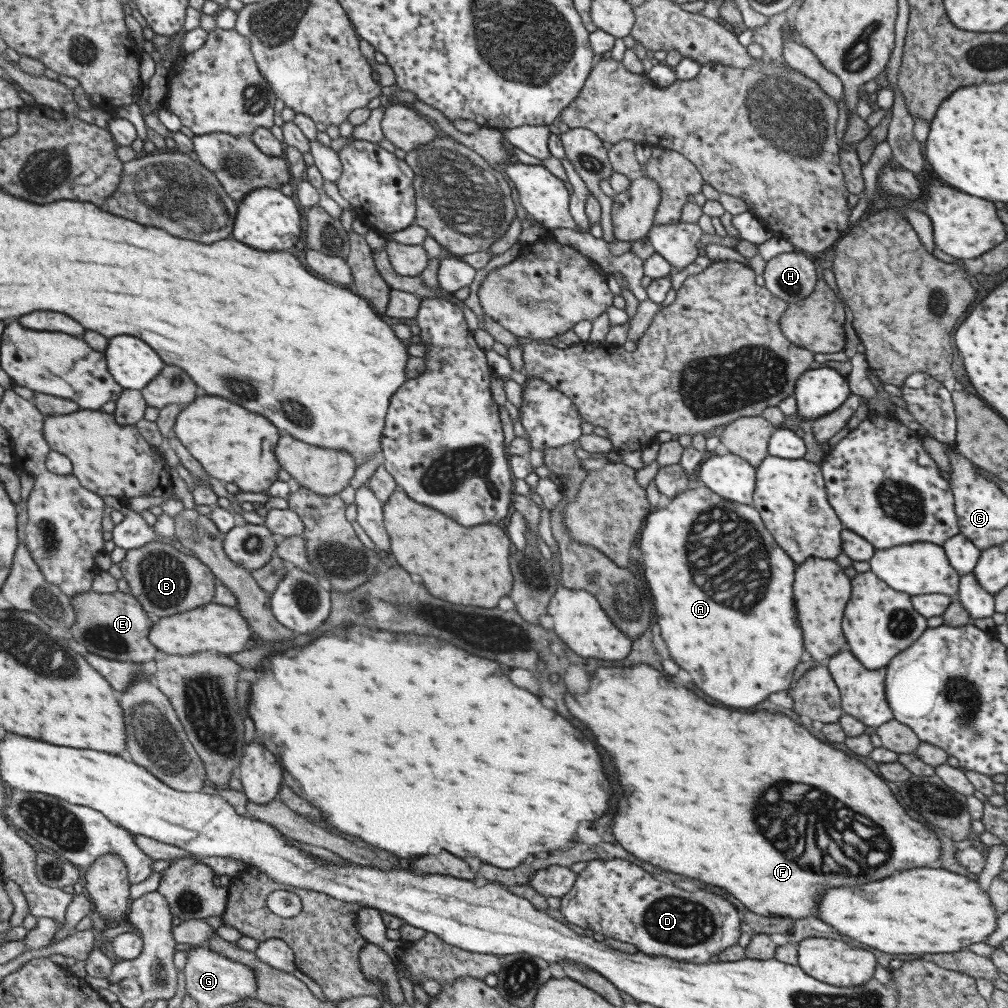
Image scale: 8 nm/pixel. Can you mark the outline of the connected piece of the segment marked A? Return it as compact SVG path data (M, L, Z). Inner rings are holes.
M699 486L685 489L664 508L651 511L640 530L645 578L657 602L661 638L671 660L689 672L693 684L703 694L733 708L749 708L773 692L787 690L803 654L803 636L797 626L791 594L795 568L764 528L755 508L725 500L707 487Z

